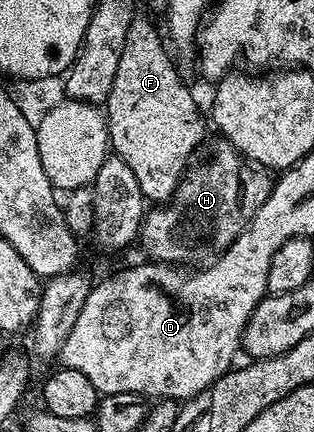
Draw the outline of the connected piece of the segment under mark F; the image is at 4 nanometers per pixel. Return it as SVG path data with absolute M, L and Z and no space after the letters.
M135 16L128 24L128 40L124 40L124 52L120 52L120 68L116 68L116 80L112 80L112 92L108 92L104 103L109 145L113 153L128 168L132 168L132 176L136 176L136 184L140 184L143 199L150 204L166 204L174 197L188 167L194 149L202 142L208 130L208 122L198 111L198 102L194 94L182 83L170 54L166 51L167 43L158 35L154 22L150 18Z

